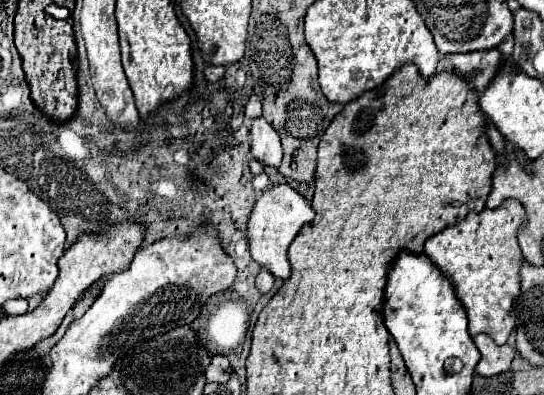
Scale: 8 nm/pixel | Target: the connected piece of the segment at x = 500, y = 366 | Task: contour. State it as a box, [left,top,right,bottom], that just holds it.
[474,335,514,377]

